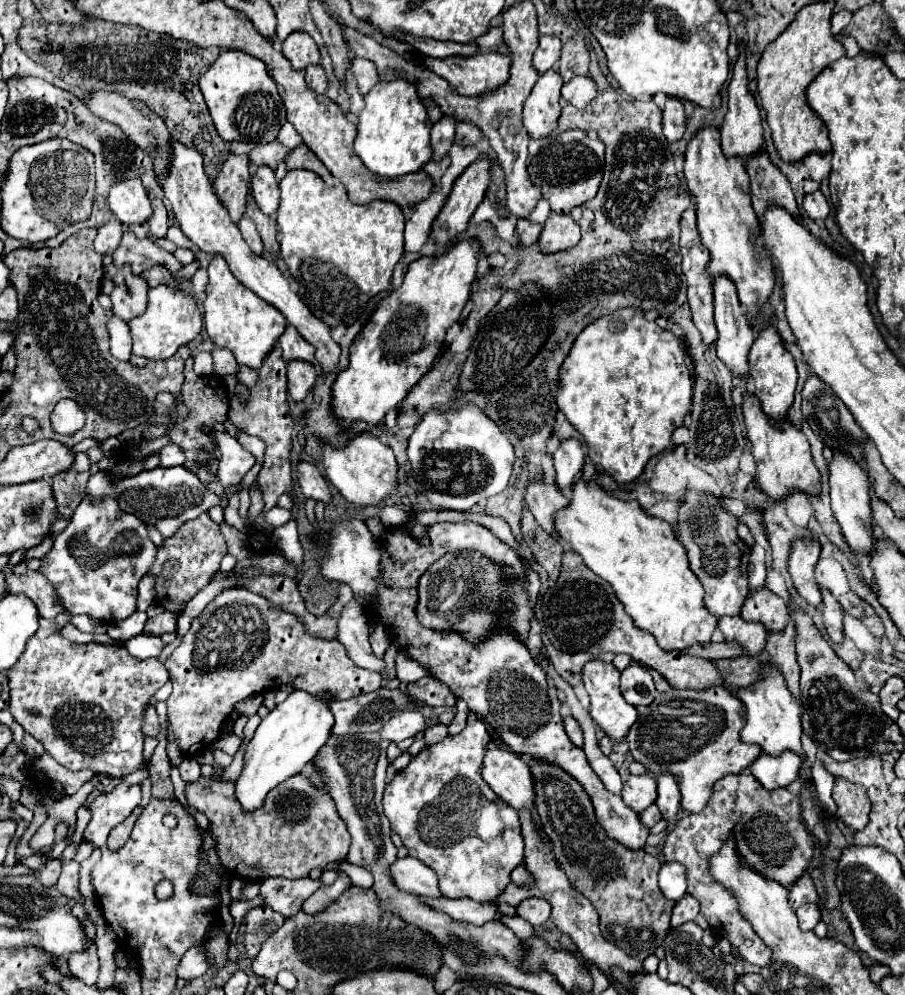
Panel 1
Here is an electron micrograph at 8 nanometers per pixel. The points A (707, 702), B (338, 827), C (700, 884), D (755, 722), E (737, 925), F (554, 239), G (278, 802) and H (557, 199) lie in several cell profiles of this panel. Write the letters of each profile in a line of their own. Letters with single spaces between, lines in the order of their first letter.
A
B G
C E
D
F
H

